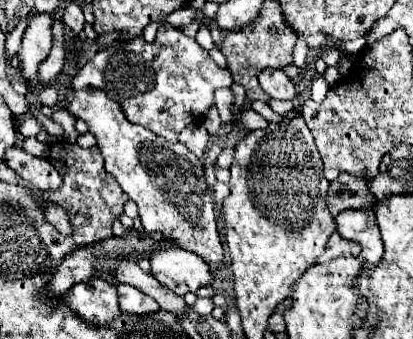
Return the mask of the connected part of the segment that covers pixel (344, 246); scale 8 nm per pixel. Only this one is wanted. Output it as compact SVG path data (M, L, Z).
M334 232L330 238L328 238L328 242L326 242L326 256L328 256L328 260L332 260L332 258L336 258L336 256L342 256L342 254L352 254L352 256L360 256L360 244L356 244L356 242L352 242L352 240L344 240L344 238L340 238L340 234L338 232Z

